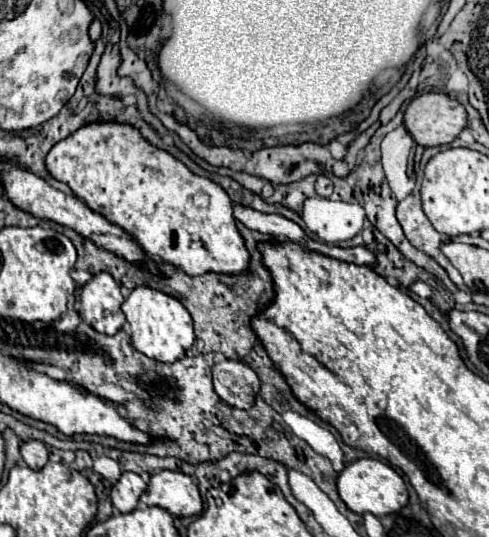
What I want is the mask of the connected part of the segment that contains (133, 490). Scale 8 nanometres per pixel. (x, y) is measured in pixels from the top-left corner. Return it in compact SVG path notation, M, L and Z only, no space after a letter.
M122 472L120 480L112 486L112 504L122 514L132 512L138 506L138 498L144 488L146 482L136 472Z

